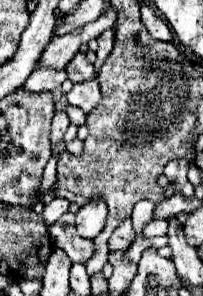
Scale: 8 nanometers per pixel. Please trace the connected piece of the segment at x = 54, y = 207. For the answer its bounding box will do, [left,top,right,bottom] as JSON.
[43,198,69,226]

